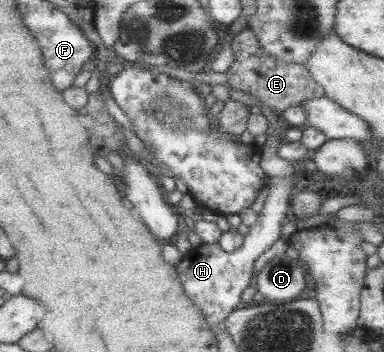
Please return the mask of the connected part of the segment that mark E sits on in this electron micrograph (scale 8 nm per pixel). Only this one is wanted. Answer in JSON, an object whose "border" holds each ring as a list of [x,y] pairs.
{"border":[[[247,27],[232,38],[231,51],[233,51],[233,63],[226,72],[225,84],[228,84],[231,89],[255,97],[275,113],[280,113],[290,106],[297,106],[303,100],[311,100],[311,98],[324,95],[323,89],[311,79],[305,66],[295,63],[279,64],[275,59],[267,57],[261,45],[257,43],[257,37]]]}

